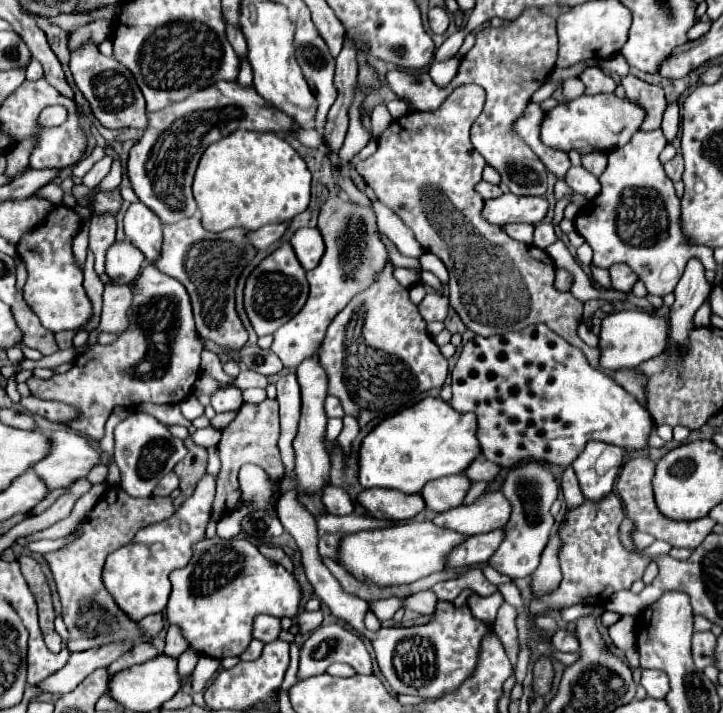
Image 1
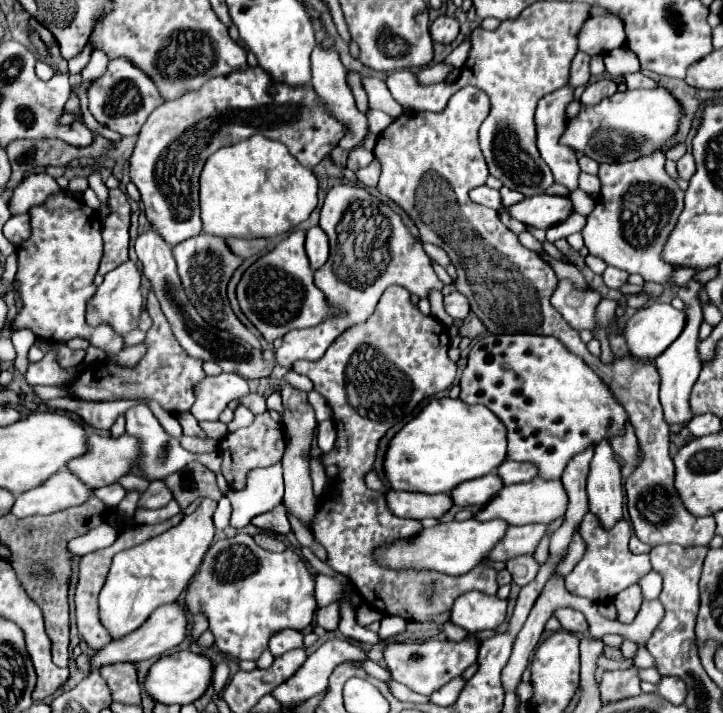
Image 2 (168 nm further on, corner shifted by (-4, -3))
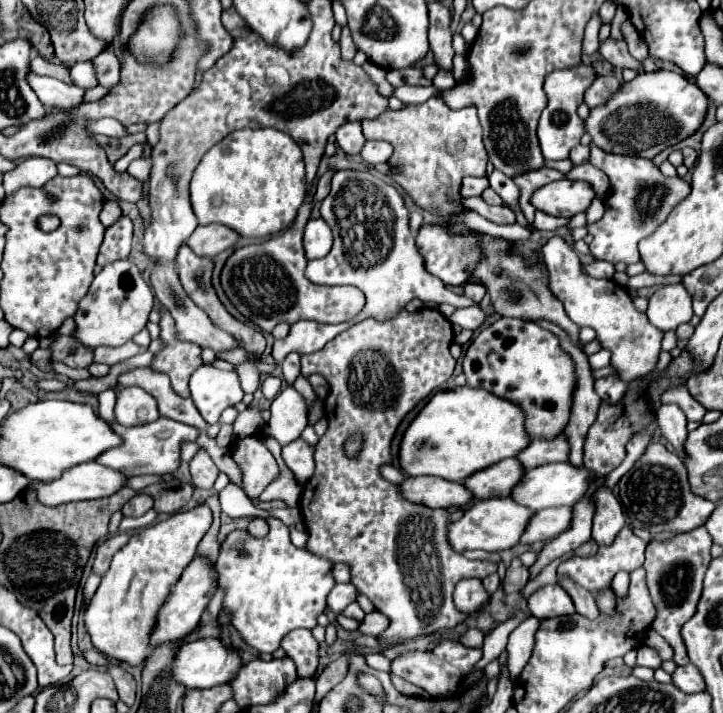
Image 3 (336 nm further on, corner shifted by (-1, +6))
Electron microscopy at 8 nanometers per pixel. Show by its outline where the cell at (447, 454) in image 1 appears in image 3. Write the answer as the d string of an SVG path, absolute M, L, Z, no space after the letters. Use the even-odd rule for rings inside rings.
M465 385L465 387L455 387L451 391L437 391L427 401L427 405L417 413L417 417L405 429L405 435L399 445L399 463L403 473L409 477L435 475L447 481L463 481L471 473L481 471L493 463L499 463L501 459L515 457L519 451L523 451L529 445L529 441L531 439L523 427L523 411L517 405L499 399L489 391L471 389Z

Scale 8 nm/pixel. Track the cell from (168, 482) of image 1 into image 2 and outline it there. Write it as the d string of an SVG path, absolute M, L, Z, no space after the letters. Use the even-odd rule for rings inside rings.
M152 482L146 492L140 494L136 508L162 508L172 500L172 492L164 486L164 482Z

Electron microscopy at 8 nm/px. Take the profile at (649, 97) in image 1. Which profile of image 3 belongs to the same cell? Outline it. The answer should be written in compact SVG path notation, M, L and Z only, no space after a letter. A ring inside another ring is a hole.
M607 39L607 41L599 47L599 53L601 53L603 59L609 61L613 67L619 67L619 69L635 69L635 71L641 71L641 69L643 69L641 63L629 55L625 41Z

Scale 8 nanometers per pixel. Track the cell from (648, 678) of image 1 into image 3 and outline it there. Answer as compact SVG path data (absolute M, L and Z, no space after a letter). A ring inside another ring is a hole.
M693 663L677 667L671 675L673 685L683 691L683 693L699 693L705 691L705 681L701 679L701 673L697 671L697 667L693 667Z

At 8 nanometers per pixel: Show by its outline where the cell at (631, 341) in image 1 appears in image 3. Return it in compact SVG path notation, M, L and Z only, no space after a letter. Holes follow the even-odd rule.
M683 283L665 285L649 297L647 307L649 323L653 323L659 331L675 331L681 323L689 323L693 317L691 295L685 291Z

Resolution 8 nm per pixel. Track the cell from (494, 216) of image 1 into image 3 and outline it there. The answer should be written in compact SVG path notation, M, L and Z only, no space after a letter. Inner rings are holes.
M553 181L537 189L531 197L531 205L537 211L543 211L547 215L555 217L573 217L581 211L585 211L595 197L595 191L591 185L583 181Z

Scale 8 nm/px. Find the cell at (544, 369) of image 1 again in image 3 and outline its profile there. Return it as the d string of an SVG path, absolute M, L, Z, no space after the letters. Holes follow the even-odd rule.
M501 317L487 325L469 345L463 357L467 385L485 389L523 409L529 437L555 439L569 425L573 411L573 393L577 387L575 363L561 349L559 337L537 323Z

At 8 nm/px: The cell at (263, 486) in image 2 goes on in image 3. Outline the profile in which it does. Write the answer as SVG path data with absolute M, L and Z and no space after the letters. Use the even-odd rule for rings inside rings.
M285 387L271 403L271 419L265 423L263 431L277 439L279 445L287 445L301 437L307 427L307 405L303 397L293 389Z

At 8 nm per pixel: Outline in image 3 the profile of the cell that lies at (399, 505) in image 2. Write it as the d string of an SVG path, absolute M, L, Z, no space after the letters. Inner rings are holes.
M407 477L399 485L399 493L409 503L419 503L431 509L461 507L471 501L473 495L463 483L453 483L441 477Z

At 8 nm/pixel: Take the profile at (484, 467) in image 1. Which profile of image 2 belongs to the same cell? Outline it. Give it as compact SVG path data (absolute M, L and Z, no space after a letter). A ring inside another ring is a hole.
M506 460L500 468L498 468L500 478L504 480L504 484L518 484L518 482L528 482L532 478L538 476L536 466L534 464L524 464L524 462L514 462L514 460Z

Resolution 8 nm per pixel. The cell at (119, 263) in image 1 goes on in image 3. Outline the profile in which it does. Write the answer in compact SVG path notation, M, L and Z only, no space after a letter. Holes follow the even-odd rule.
M119 259L105 265L101 273L95 275L89 293L79 303L79 311L75 315L77 331L73 335L91 349L99 345L119 347L145 327L151 309L153 309L153 291L143 281L137 265L129 259Z

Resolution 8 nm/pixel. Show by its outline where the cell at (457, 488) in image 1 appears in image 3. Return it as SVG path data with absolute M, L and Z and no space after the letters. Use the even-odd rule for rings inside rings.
M505 459L469 475L463 483L469 491L473 491L475 499L507 497L523 473L525 469L521 469L521 463L517 459Z

